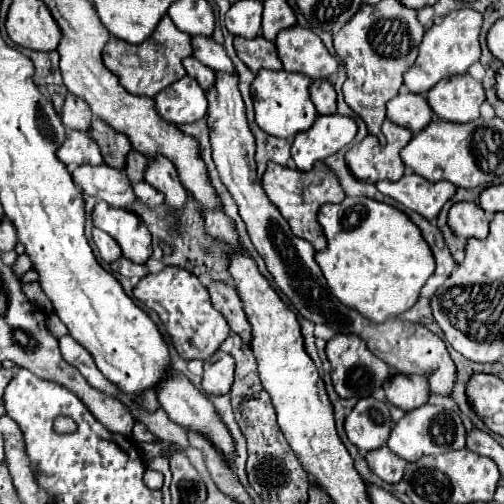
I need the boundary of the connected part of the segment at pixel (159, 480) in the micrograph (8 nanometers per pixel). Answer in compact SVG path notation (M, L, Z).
M148 468L148 470L144 472L144 484L146 484L148 488L152 488L152 490L160 490L163 486L163 482L164 477L159 471L150 470L150 468Z

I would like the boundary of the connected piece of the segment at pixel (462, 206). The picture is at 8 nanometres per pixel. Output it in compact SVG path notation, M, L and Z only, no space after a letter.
M474 202L452 204L448 212L448 226L460 238L486 238L490 234L490 218Z

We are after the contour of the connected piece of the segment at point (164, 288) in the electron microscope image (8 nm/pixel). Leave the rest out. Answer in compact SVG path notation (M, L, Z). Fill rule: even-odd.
M168 266L158 274L144 276L136 284L134 296L138 302L142 302L146 308L154 310L160 316L172 340L172 346L184 360L210 358L220 348L220 344L230 336L228 322L210 304L208 290L200 284L200 280L194 274L190 274L184 268Z

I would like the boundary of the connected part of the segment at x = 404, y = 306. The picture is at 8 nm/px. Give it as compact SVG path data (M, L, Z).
M358 196L340 204L324 204L318 222L326 234L328 246L316 252L316 262L332 294L348 308L358 310L372 322L384 322L410 310L428 280L434 274L434 256L418 226L394 206Z

